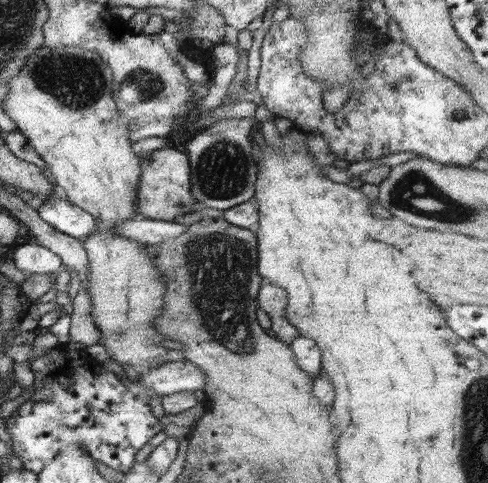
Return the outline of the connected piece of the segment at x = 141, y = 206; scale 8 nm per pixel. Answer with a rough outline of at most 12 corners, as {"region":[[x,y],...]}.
{"region":[[140,154],[136,211],[172,222],[198,203],[188,156]]}

